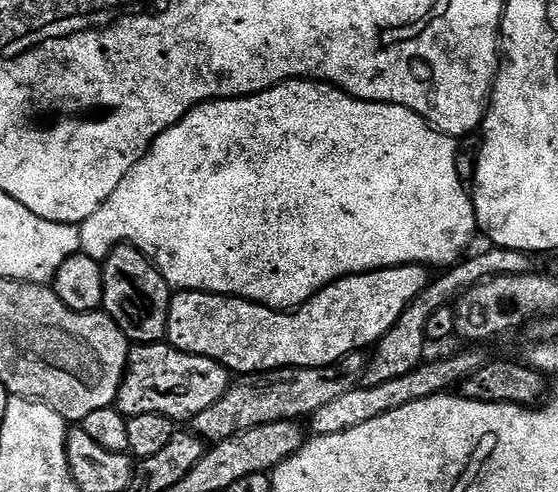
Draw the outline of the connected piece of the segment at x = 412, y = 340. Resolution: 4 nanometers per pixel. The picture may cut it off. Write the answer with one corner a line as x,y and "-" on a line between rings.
495,245
489,246
489,248
489,251
480,251
477,255
469,254
463,261
457,262
451,269
445,270
448,271
445,275
440,275
437,279
435,276
429,282
428,288
409,305
402,313
402,317
398,317
396,324
374,344
374,350
371,352
373,355
370,355
364,369
363,386
373,387
383,385
386,381
394,381
394,377
402,377
425,362
424,350
430,347
427,326
430,325
430,317
434,317
434,313
438,313
438,309
453,306
465,291
494,275
527,275
535,268
532,267
537,259
535,254

